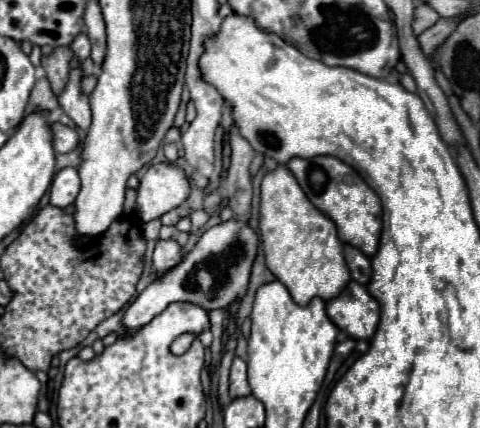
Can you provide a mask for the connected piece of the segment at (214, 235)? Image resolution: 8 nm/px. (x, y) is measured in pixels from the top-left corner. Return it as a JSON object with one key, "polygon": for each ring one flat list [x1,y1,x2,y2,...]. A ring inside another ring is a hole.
{"polygon":[[229,220,215,228,209,228,199,238,195,248,185,254,181,264,177,264,169,274,151,282,137,296,137,300,127,306,125,316,121,320,123,334,137,332,145,324,149,324,157,314,161,314,171,302,191,302,211,312,215,308,227,308,237,298,243,298,249,284,251,264,257,256,257,246,259,238,247,222]]}

